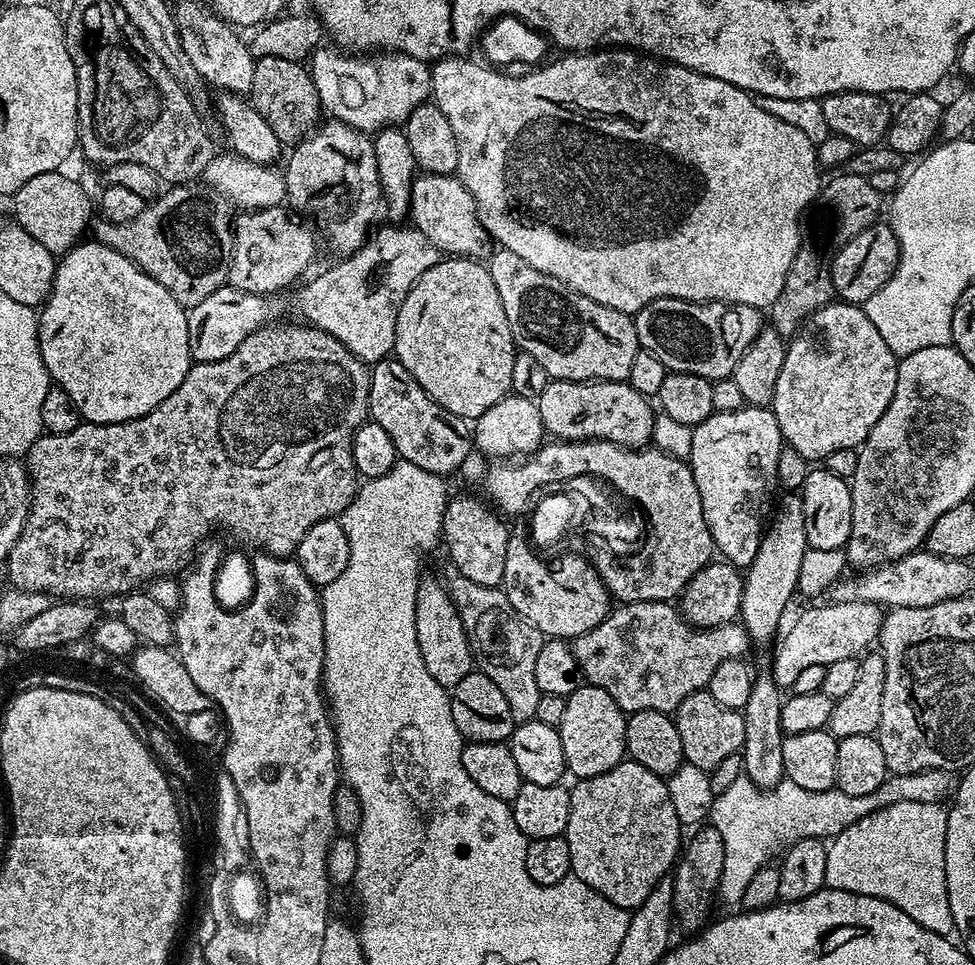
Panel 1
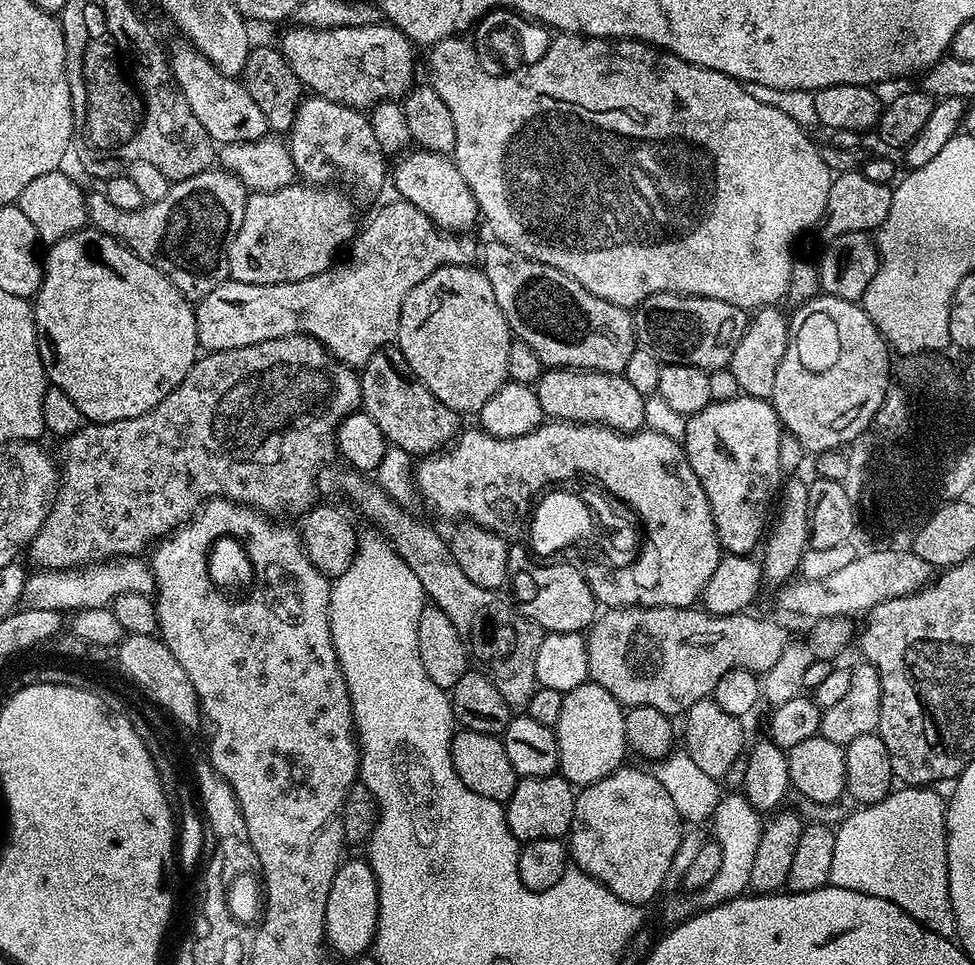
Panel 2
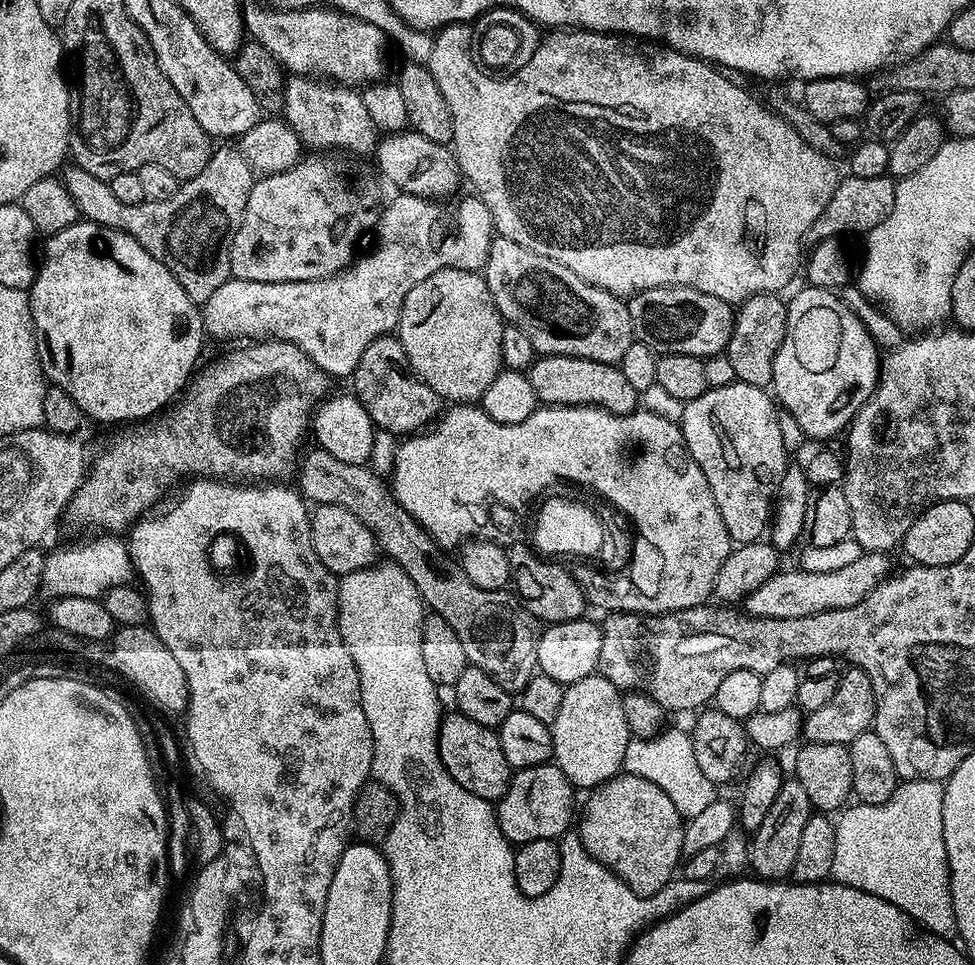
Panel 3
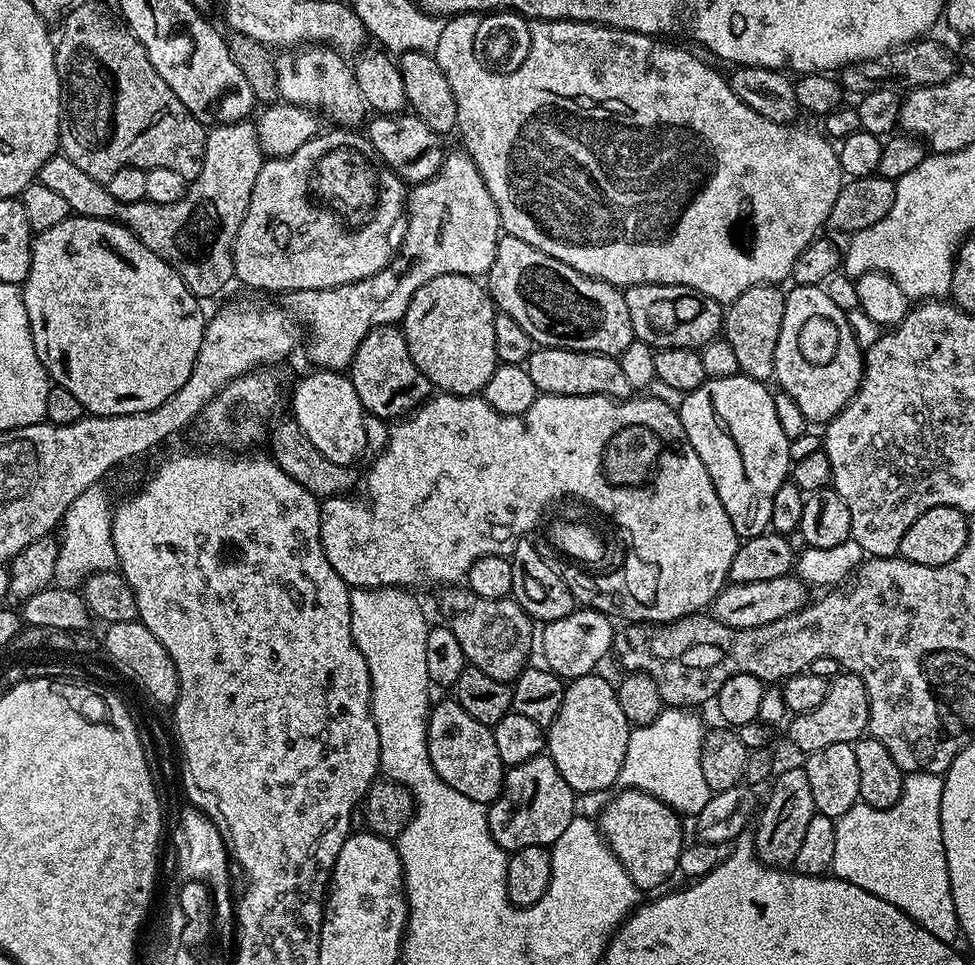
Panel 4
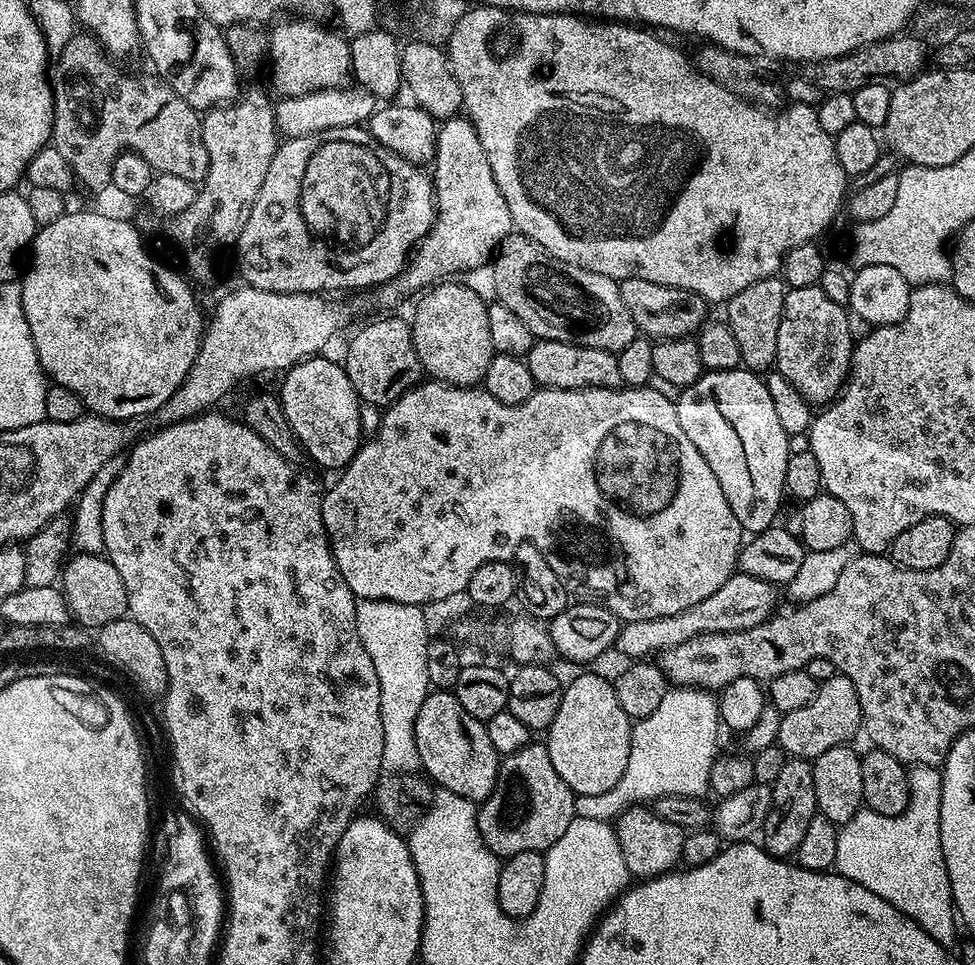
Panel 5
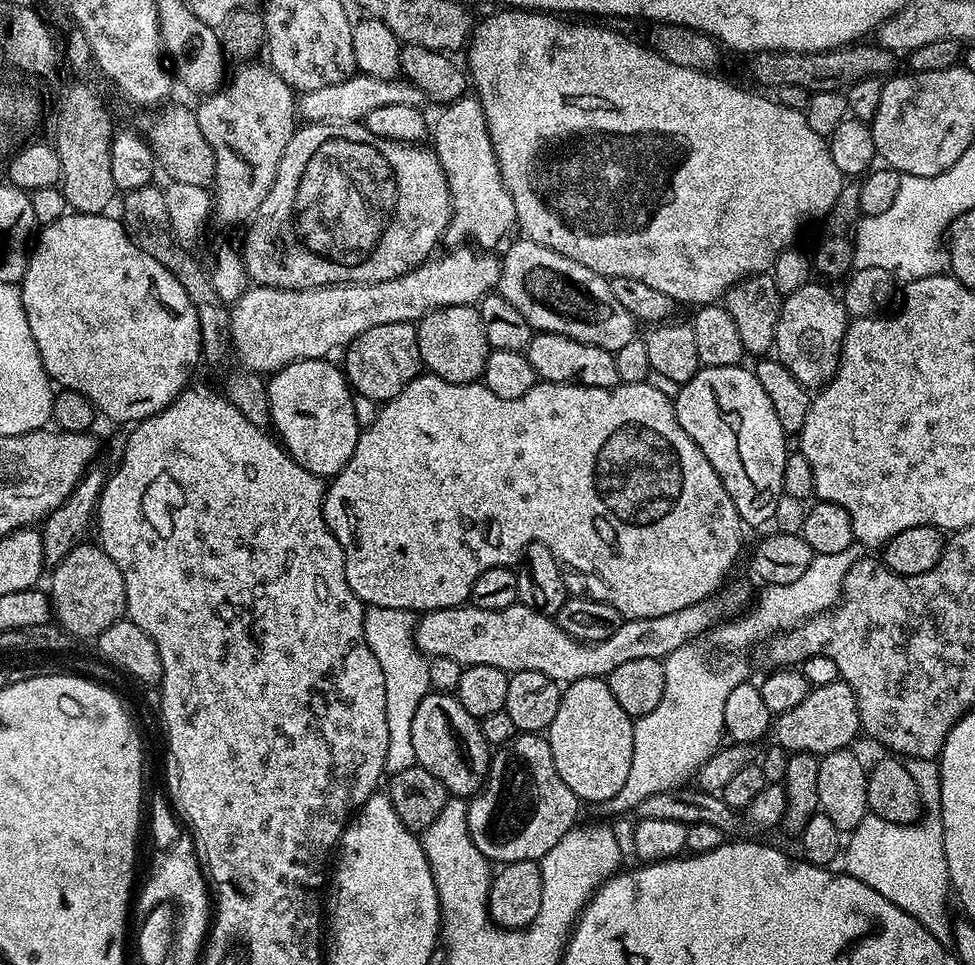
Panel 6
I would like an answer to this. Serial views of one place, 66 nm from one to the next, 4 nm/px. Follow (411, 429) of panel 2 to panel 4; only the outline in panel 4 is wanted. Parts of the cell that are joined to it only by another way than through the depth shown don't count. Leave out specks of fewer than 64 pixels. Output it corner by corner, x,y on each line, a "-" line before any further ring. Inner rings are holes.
395,324
378,326
362,338
350,365
350,379
365,413
389,422
419,408
434,392
432,383
414,366
414,358
410,358
403,327

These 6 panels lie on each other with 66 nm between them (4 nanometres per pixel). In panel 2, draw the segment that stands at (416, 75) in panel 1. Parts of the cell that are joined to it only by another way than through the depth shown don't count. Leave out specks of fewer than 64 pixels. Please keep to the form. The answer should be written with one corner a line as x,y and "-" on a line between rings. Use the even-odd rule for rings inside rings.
387,22
354,26
353,28
307,28
292,26
292,29
290,29
289,32
286,33
280,41
278,41
278,47
280,53
284,56
284,61
286,61
286,63
290,66
290,70
294,70
294,74
300,79
301,85
303,85
309,93
326,98
330,102
345,104
351,108
371,110
375,104
380,104
384,100
399,101
401,98
408,95
409,88
413,87
414,81
417,79
417,77
415,78
416,64
412,61
412,51
414,51
412,41
407,40
404,35
397,30
397,28
393,28
392,25

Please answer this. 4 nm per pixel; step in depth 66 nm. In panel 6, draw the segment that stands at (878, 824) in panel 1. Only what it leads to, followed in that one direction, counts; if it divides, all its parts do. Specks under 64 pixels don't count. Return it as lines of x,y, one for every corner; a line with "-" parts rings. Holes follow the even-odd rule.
908,760
910,778
918,786
918,794
924,803
924,811
915,824
886,824
868,822
863,825
864,840
847,841
842,852
843,871
849,876
866,882
870,890
878,890
886,902
894,902
898,910
906,910
944,948
953,944
952,917
948,914
950,881
946,866
944,827
940,817
942,802
942,778
936,760

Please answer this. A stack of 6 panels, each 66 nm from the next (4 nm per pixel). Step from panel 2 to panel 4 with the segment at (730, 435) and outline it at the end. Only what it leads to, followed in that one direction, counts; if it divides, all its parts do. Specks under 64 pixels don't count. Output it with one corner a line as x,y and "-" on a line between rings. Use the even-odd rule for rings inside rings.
743,374
705,379
694,391
685,395
678,409
686,438
690,438
690,446
694,446
698,458
702,458
706,474
710,474
710,482
714,482
714,490
722,506
726,506
730,522
734,522
734,530
744,540
769,531
774,494
789,479
790,465
794,459
793,445
786,434
782,434
778,410
774,410
774,395
768,392
768,387
765,381

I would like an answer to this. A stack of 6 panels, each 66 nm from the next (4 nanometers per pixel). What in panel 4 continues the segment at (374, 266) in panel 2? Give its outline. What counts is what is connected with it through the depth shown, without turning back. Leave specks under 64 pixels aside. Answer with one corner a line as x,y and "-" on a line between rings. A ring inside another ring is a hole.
449,151
435,176
411,189
406,200
406,223
403,228
404,237
400,240
400,249
397,252
395,249
388,265
378,270
378,274
346,286
326,290
298,290
287,293
283,297
283,307
291,312
306,329
308,356
316,363
313,365
317,369
347,369
362,338
366,338
370,330
383,324
399,325
410,306
410,298
414,298
416,291
426,286
430,278
442,278
442,274
462,274
473,278
487,277
490,266
494,262
496,244
502,235
500,215
498,206
494,206
494,198
490,198
490,190
486,190
486,182
482,182
482,174
476,169
467,152

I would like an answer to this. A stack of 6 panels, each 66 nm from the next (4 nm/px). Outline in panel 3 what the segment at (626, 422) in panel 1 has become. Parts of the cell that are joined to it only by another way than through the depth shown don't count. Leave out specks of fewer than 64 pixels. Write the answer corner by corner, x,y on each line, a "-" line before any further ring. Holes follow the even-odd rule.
540,356
528,368
526,373
530,386
534,386
534,394
541,405
549,404
595,404
597,408
604,408
607,412
614,412
624,416
627,412
635,412
638,408
638,393
634,386
630,386
626,374
614,364
603,364
577,356

